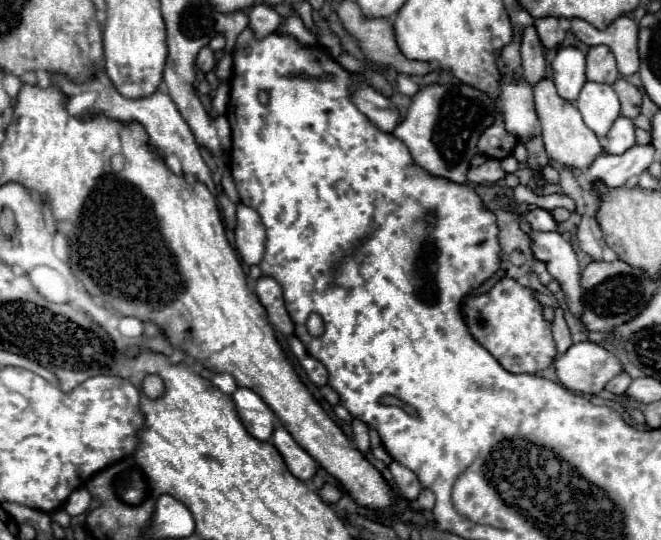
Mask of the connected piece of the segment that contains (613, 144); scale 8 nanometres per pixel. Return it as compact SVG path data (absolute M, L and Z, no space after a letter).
M619 116L615 124L611 126L607 138L605 138L605 152L609 154L623 154L635 144L635 126L633 120Z

